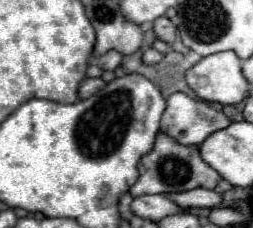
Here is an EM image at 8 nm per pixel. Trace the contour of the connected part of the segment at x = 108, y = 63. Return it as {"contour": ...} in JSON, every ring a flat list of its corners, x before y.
{"contour":[[108,51,108,53,104,53,104,55,100,55,100,57,94,59,94,63,98,67,102,67,104,71,114,71,120,65,120,61,122,61,122,55,116,53,116,51]]}

